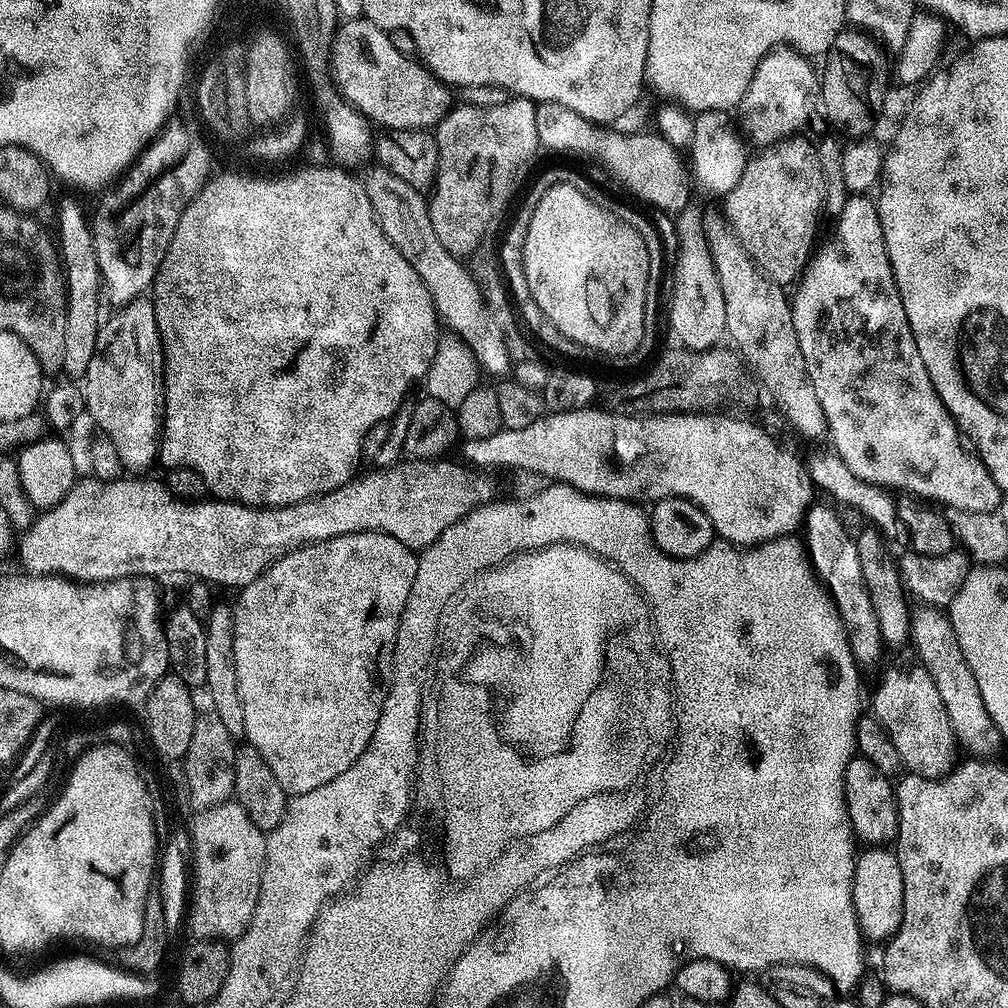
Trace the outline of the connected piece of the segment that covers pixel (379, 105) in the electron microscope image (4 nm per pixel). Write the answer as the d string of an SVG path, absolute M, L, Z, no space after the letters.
M363 18L346 20L339 26L326 68L335 91L368 121L381 124L379 127L384 130L428 130L448 115L449 85L436 79L423 63L403 56L389 33Z

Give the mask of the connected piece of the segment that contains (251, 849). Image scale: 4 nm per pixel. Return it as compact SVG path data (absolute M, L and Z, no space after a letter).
M235 802L219 804L214 808L197 811L191 817L190 860L196 863L196 881L190 884L190 911L186 916L187 927L192 927L195 939L200 942L231 942L240 937L250 926L258 906L260 883L266 863L266 834L250 822L250 814Z

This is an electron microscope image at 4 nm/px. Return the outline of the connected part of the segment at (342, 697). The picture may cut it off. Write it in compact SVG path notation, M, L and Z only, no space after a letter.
M359 532L294 550L273 562L257 580L239 589L237 596L240 597L234 600L234 662L238 674L238 694L242 694L242 706L246 710L244 736L247 743L255 746L258 754L266 758L266 766L274 770L274 778L278 778L284 791L292 796L318 790L318 786L326 786L340 774L346 774L346 770L350 770L350 766L354 766L356 759L366 750L370 738L374 738L384 700L388 697L388 686L392 682L398 626L402 610L406 610L406 598L412 596L414 574L418 574L418 556L413 549L402 546L398 538L390 538L385 532Z

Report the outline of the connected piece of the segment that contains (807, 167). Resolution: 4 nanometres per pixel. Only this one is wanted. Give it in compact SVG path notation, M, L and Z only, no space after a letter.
M796 134L789 139L769 144L768 147L761 147L757 156L755 153L749 159L746 170L742 170L742 178L738 178L738 182L723 197L722 210L728 217L728 223L746 246L750 258L774 283L781 286L795 285L809 267L810 257L814 252L812 243L816 240L816 219L824 204L826 181L818 162L816 144L803 140L802 137L803 135Z

